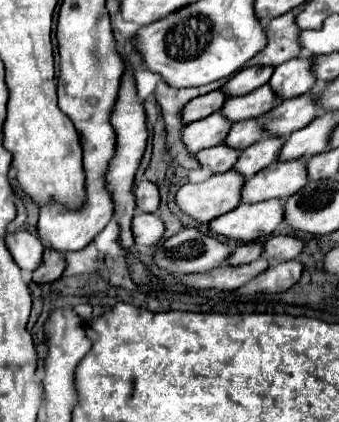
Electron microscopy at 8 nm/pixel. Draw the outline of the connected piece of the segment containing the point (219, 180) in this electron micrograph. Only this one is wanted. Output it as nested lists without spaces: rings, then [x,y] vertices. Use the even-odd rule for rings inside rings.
[[[226,171],[222,175],[212,175],[202,183],[186,183],[176,193],[176,205],[188,217],[210,223],[214,217],[220,217],[232,211],[240,199],[244,179],[238,179],[234,171]]]

